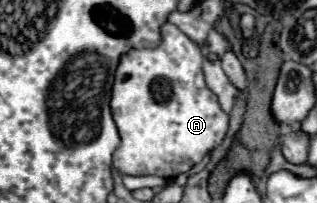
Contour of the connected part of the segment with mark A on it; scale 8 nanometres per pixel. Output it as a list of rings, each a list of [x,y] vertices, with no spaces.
[[[166,22],[160,28],[162,42],[156,48],[128,50],[122,54],[112,86],[112,118],[120,132],[120,146],[112,156],[112,166],[130,176],[164,176],[176,178],[194,164],[198,164],[210,150],[220,146],[228,130],[228,114],[220,108],[218,98],[204,82],[200,46],[192,42],[182,30]]]

